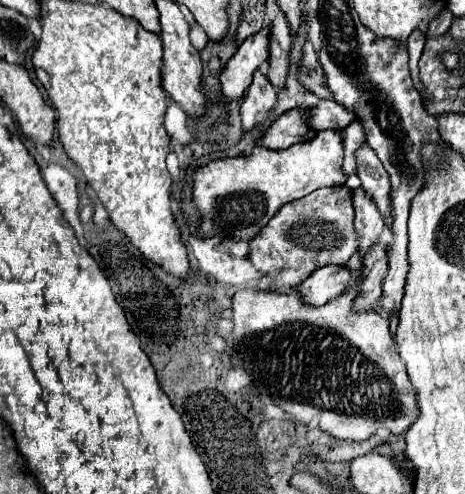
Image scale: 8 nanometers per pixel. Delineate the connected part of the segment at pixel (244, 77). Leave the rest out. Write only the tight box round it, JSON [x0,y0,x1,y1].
[220,25,270,101]

